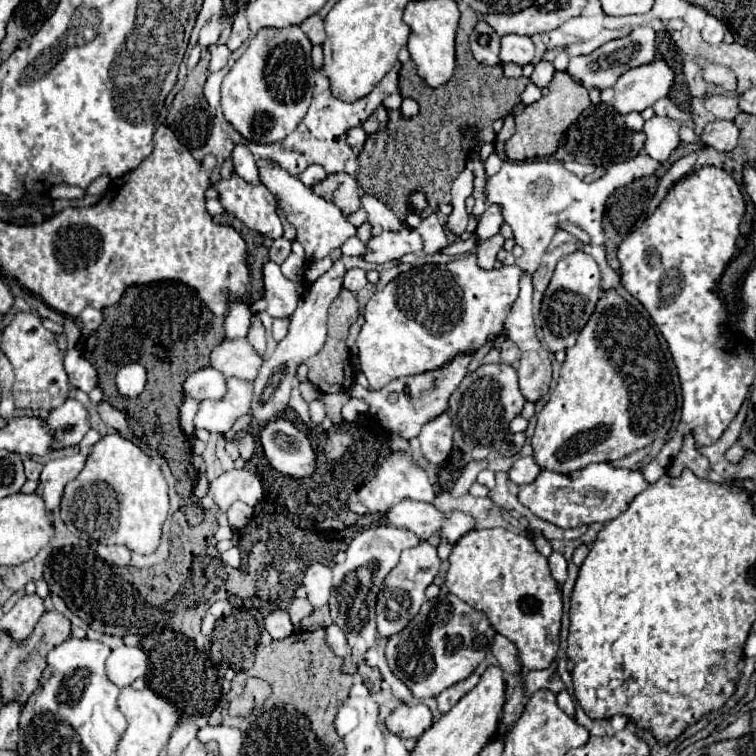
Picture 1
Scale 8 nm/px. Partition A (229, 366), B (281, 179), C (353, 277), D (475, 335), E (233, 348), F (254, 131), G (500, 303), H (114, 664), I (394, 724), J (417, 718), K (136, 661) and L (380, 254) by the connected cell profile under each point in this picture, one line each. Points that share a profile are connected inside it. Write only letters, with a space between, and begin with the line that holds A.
A E
B
C
D G
F
H K
I J
L

